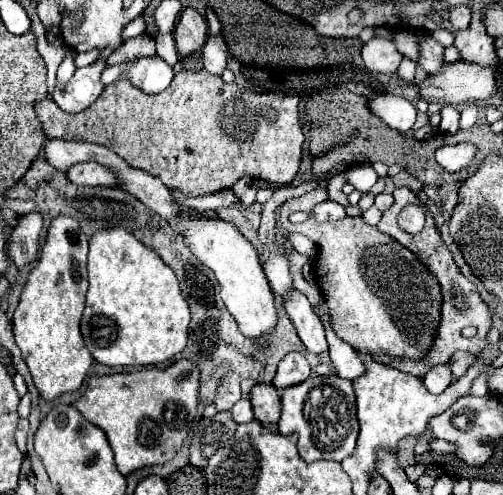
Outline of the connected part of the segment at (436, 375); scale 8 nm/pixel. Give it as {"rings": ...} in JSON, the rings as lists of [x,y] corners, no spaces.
{"rings":[[[438,365],[436,367],[425,375],[423,383],[430,393],[438,395],[452,382],[453,374],[448,365]]]}

